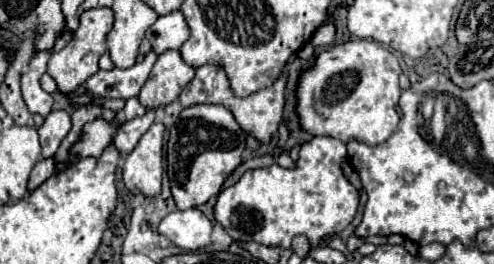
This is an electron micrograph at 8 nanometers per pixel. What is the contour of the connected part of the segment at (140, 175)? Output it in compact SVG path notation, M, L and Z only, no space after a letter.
M154 123L124 159L122 177L130 193L156 197L162 185L162 141L164 123Z

